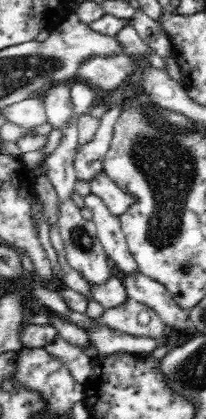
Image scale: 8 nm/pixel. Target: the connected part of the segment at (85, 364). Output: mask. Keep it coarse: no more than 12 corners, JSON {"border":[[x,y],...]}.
{"border":[[59,337],[43,348],[76,382],[92,375],[93,360]]}

